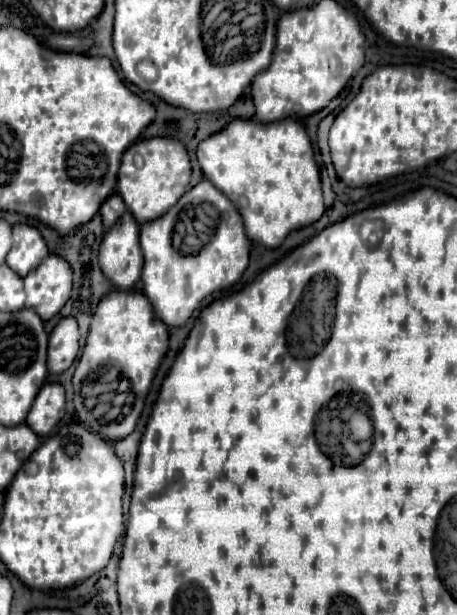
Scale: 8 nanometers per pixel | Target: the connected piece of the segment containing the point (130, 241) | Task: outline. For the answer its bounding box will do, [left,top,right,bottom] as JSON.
[99,212,141,290]

